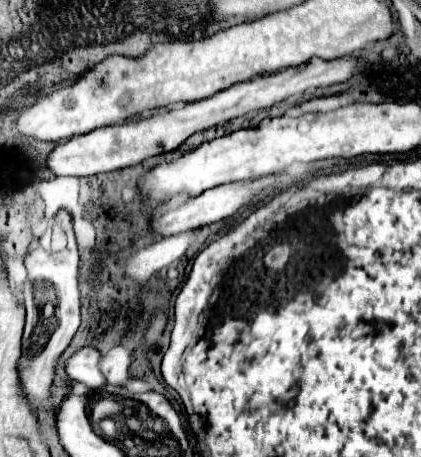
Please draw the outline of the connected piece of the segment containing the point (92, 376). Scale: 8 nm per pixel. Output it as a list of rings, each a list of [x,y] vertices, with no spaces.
[[[86,346],[78,350],[66,364],[66,372],[72,380],[82,382],[94,390],[100,390],[106,384],[104,374],[98,368],[100,362],[100,352],[92,346]]]

